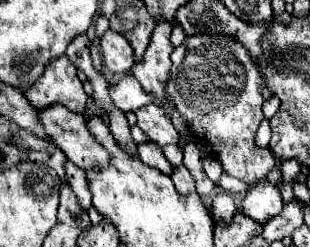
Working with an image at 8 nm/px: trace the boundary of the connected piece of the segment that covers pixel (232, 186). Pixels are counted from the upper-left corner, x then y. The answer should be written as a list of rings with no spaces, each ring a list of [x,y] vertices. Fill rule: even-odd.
[[[222,172],[220,182],[216,184],[216,188],[224,190],[224,192],[228,192],[228,194],[240,194],[240,196],[242,196],[242,194],[248,190],[248,186],[246,186],[242,180],[236,180],[236,178],[228,176],[226,172]]]

